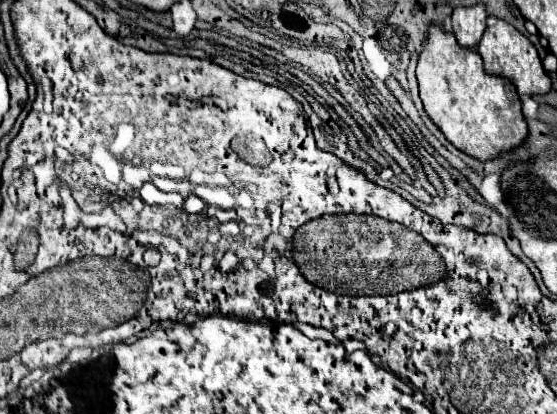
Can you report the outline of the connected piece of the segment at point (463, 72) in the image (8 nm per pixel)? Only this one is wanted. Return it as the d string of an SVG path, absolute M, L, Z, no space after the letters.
M435 24L429 26L427 44L421 50L419 62L417 62L417 80L419 80L419 94L423 100L425 112L439 126L445 138L453 146L463 150L465 154L471 154L479 160L489 160L503 150L511 150L519 146L525 140L527 124L521 114L521 100L519 100L517 88L513 86L511 80L503 76L487 74L477 50L461 46L453 32L445 32L441 26L435 26Z

